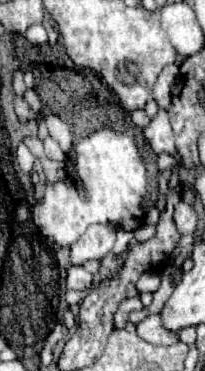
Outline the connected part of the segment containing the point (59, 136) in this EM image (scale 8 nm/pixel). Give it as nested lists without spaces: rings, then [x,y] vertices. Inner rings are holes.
[[[55,114],[47,116],[47,118],[45,118],[45,124],[47,124],[47,128],[49,128],[51,138],[61,144],[61,148],[63,148],[65,154],[69,154],[69,152],[71,152],[71,142],[73,142],[73,136],[71,136],[69,126],[67,126],[59,116],[55,116]]]

